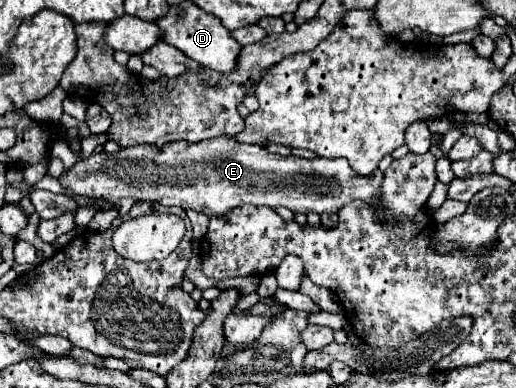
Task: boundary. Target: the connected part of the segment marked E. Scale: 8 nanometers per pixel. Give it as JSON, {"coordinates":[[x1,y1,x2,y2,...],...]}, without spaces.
{"coordinates":[[217,137,207,139,201,143,189,143,189,141,175,141,161,147,155,145,139,145,129,149,119,149,117,153,93,153,91,157,77,161,73,167,65,169,57,181,65,191,71,191,75,195,85,195,91,199,109,201,119,209,119,215,127,215,129,209,137,201,151,201,161,205,177,205,181,209,195,209,205,213,207,217,221,217,223,213,229,213,235,207,241,205,269,205,269,207,287,207,293,213,339,213,339,209,351,201,365,201,367,205,373,205,373,213,377,221,385,221,381,203,381,179,383,173,375,169,369,175,357,175,347,159,303,159,295,155,275,155,269,153,261,145,249,145,233,141,231,137]]}

